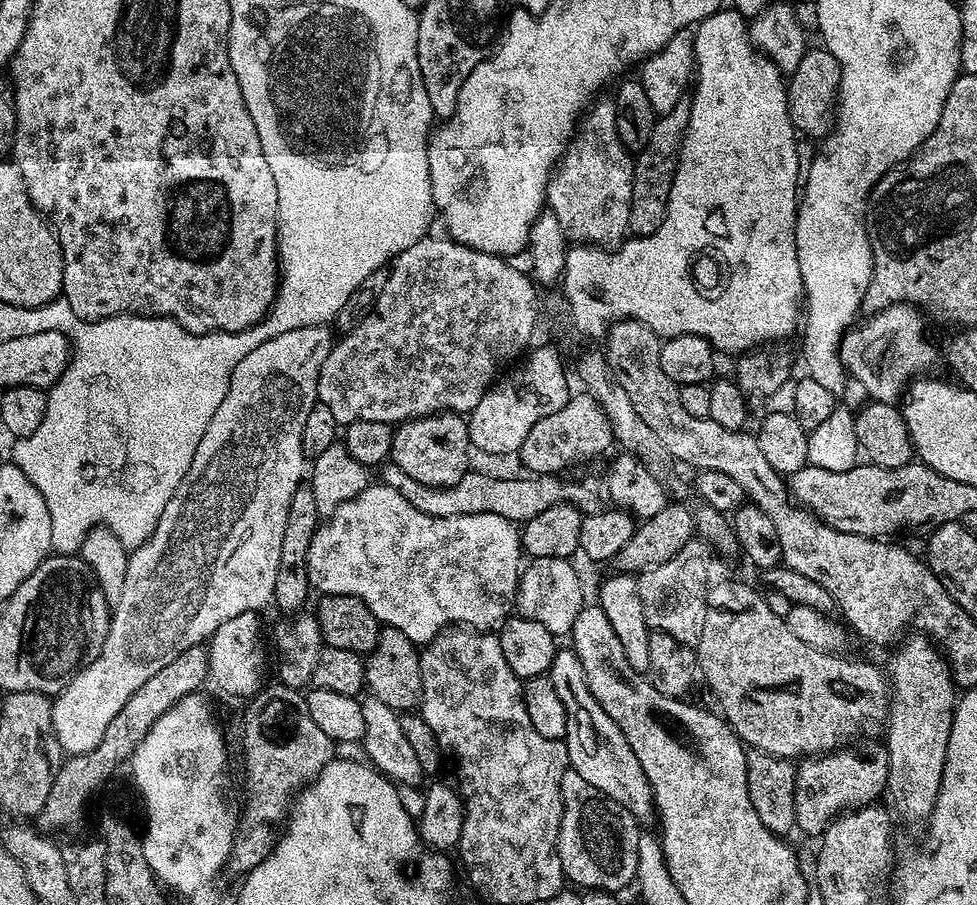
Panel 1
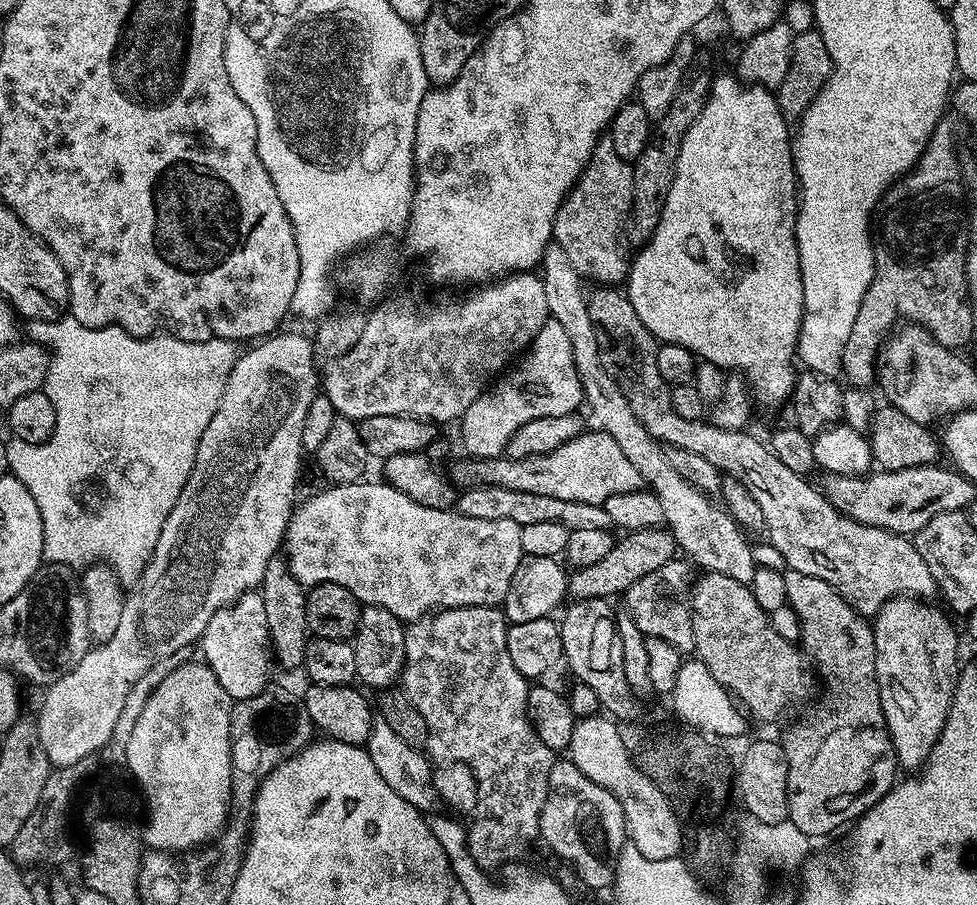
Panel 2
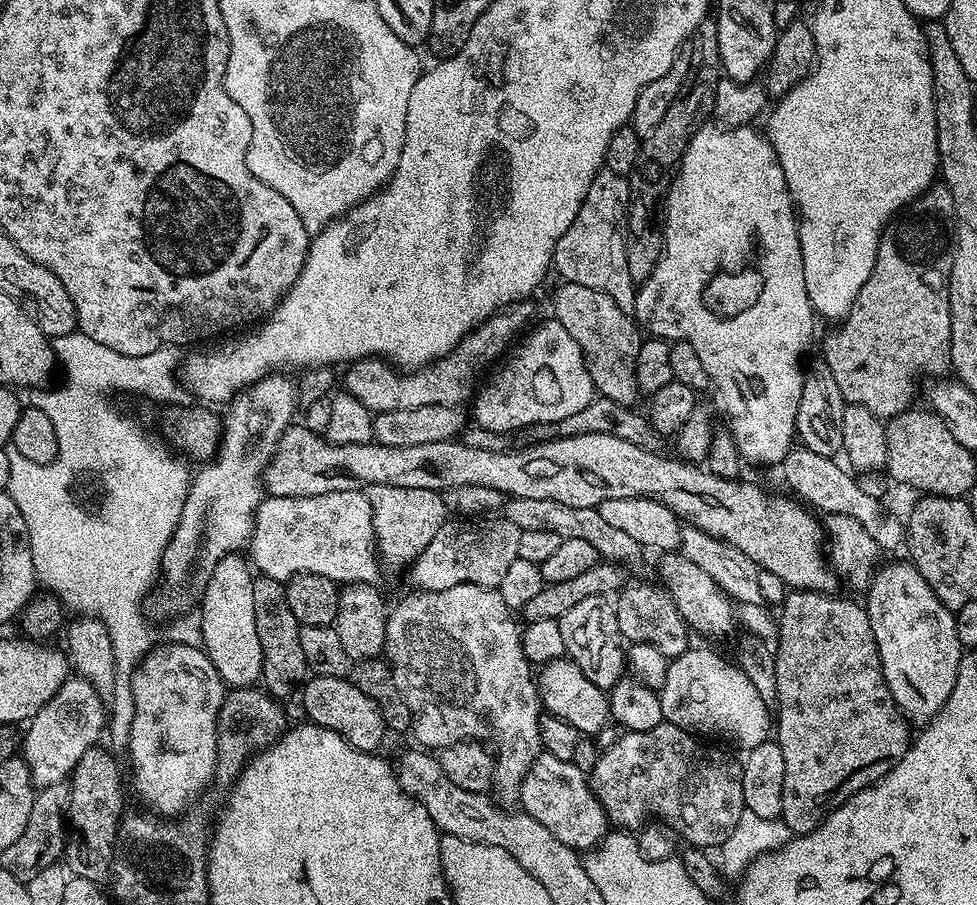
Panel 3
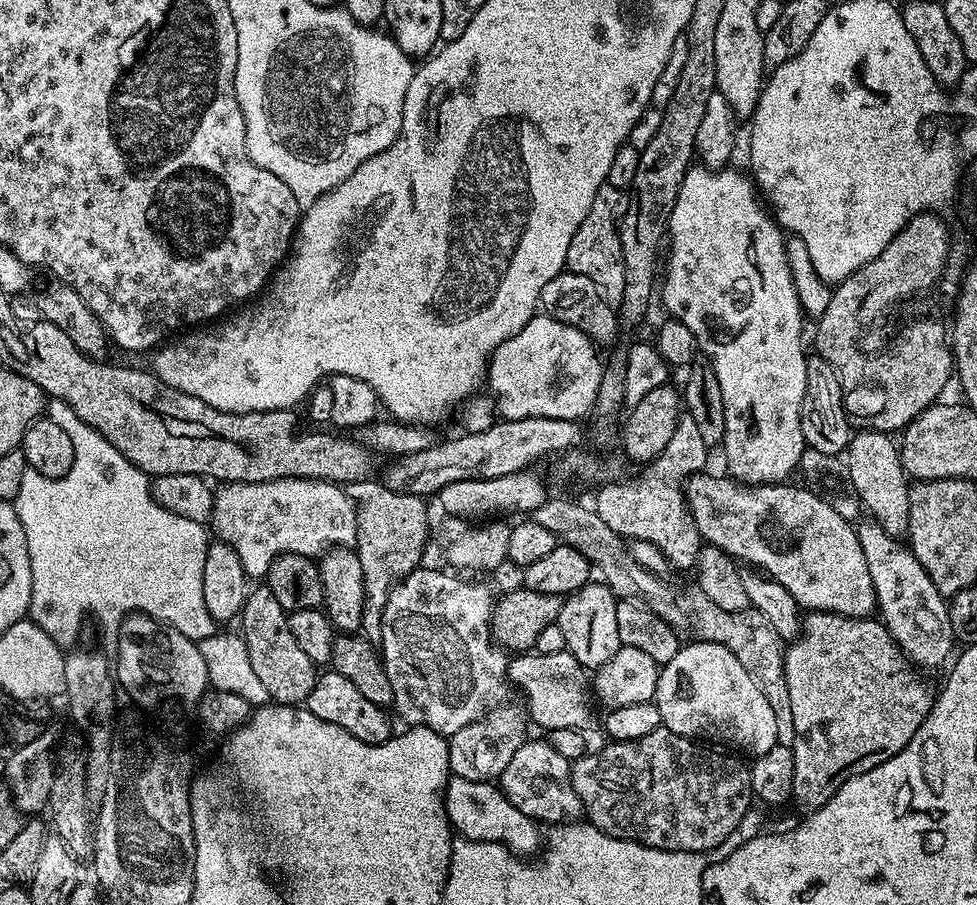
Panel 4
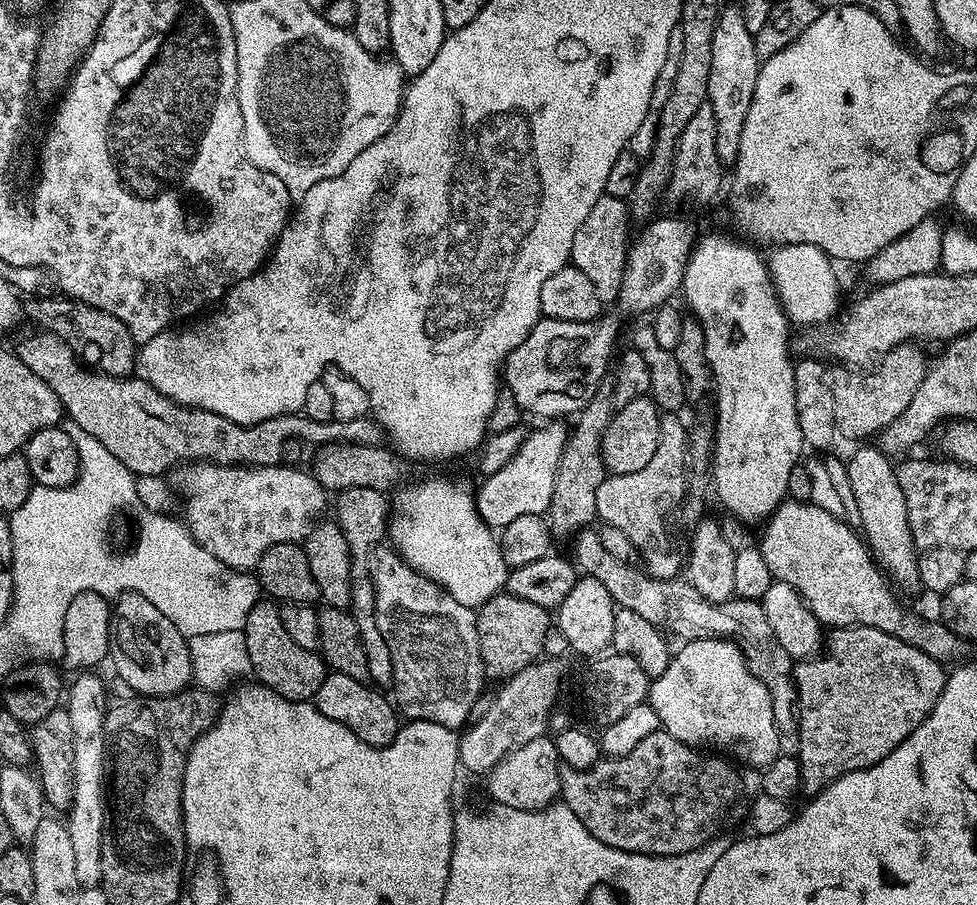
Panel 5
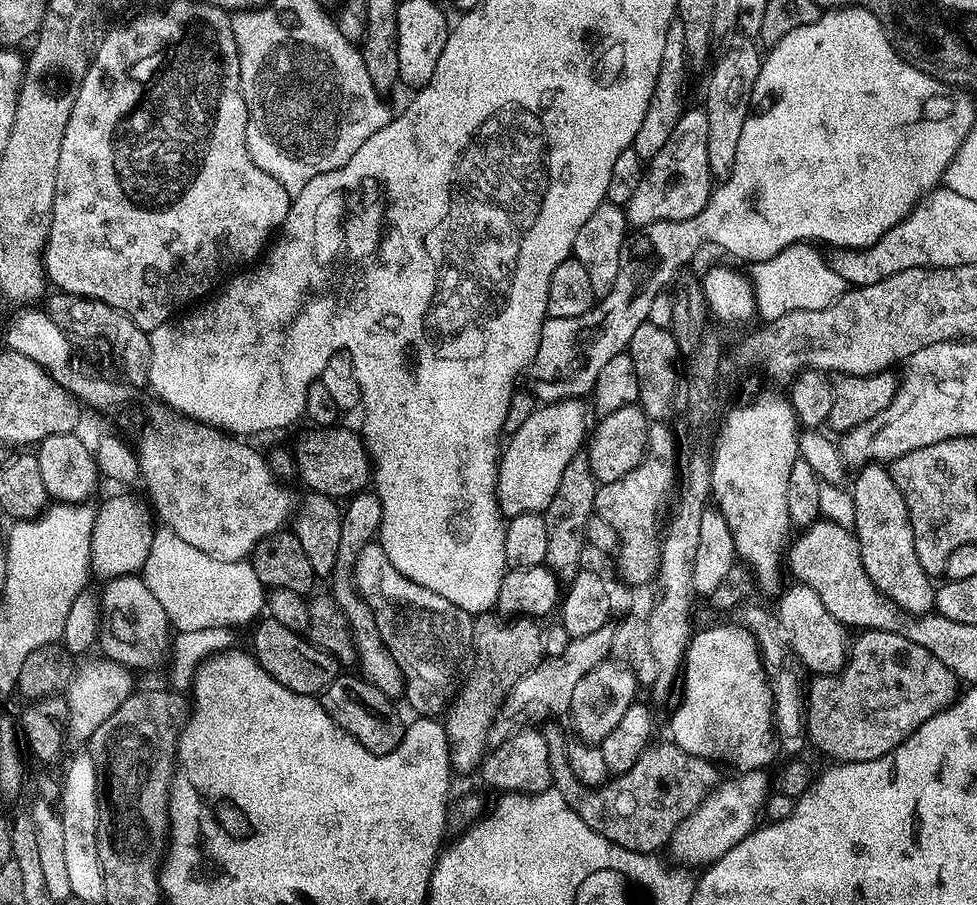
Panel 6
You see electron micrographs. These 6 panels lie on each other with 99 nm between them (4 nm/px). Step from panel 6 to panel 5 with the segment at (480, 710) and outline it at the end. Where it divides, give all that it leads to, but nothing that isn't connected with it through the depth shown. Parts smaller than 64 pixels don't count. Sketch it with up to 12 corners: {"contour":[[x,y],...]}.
{"contour":[[503,590],[480,605],[485,677],[541,659],[550,612]]}

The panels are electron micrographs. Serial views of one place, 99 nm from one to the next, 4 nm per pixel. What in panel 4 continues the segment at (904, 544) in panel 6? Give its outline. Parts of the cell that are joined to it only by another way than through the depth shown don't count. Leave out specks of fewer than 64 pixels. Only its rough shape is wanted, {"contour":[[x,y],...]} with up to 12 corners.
{"contour":[[889,433],[848,441],[857,500],[891,536],[908,530],[909,477]]}

